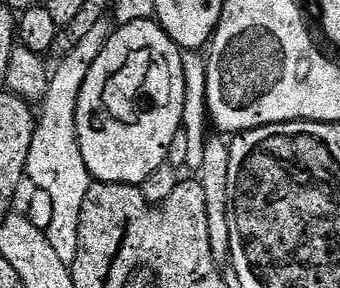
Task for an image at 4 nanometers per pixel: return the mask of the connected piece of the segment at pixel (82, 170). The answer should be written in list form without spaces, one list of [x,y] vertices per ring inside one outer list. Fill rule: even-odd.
[[[103,19],[72,47],[72,51],[61,58],[58,70],[53,70],[50,79],[50,90],[46,92],[45,101],[40,105],[40,116],[36,121],[32,147],[28,151],[28,163],[25,176],[30,185],[48,191],[52,195],[53,225],[44,232],[52,243],[56,255],[66,265],[71,266],[76,259],[78,246],[78,220],[80,211],[84,207],[84,195],[88,195],[92,178],[88,167],[84,163],[84,155],[80,151],[78,131],[76,129],[76,107],[80,99],[80,91],[84,87],[84,79],[96,63],[100,51],[108,43],[112,25],[109,20]],[[110,24],[110,25],[109,25]],[[42,109],[42,113],[41,113]]]

